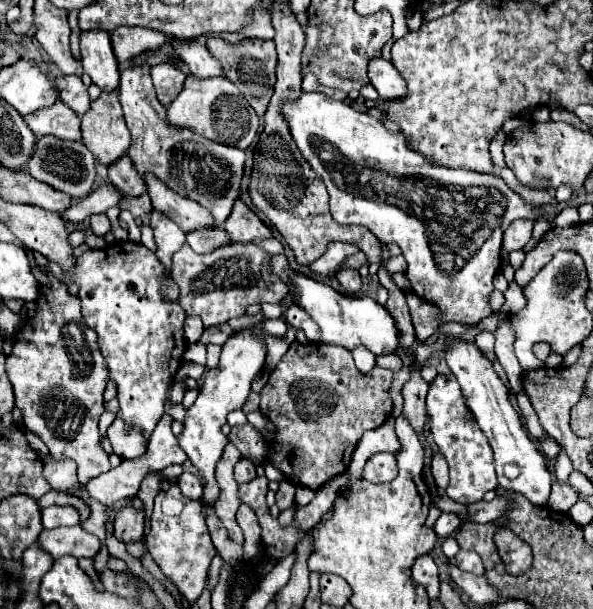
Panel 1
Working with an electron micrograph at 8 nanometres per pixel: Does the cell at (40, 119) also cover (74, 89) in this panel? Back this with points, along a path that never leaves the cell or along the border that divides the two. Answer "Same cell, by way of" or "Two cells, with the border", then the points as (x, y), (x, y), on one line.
Two cells, with the border (58, 99), (61, 99), (69, 108), (71, 108), (73, 112), (75, 112), (75, 114), (78, 114), (81, 117)

